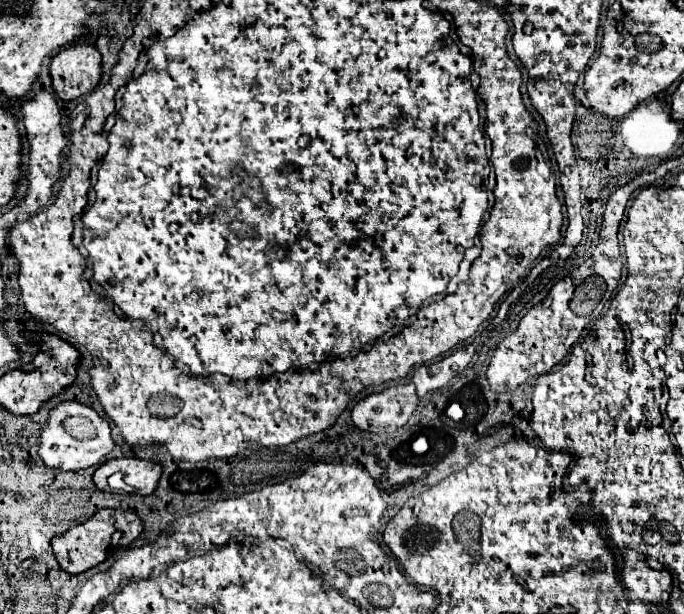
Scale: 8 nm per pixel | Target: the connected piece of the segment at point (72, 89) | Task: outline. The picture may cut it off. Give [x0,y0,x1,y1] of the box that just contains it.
[51,43,101,101]

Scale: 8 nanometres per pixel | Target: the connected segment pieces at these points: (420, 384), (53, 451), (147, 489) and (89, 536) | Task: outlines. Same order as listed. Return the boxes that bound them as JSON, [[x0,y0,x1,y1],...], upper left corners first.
[[413,355,457,397],[39,401,115,471],[93,457,163,495],[53,509,143,575]]

